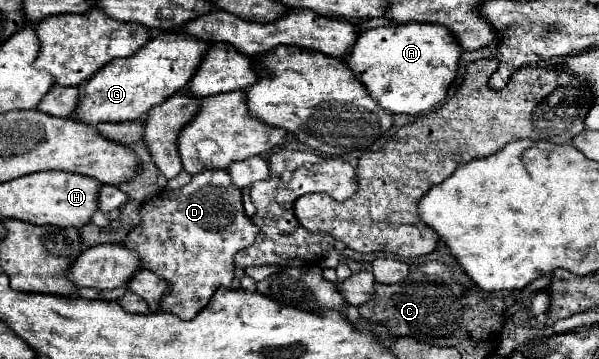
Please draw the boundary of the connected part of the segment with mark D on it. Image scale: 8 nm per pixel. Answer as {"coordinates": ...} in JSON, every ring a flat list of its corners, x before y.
{"coordinates":[[203,170,179,190,165,190,141,206,141,224,135,226,125,246,139,254,141,268,169,282,159,310,191,320,207,306,219,286,231,288,233,256,251,246,259,228,249,220,241,204,241,190,231,184,225,170]]}

